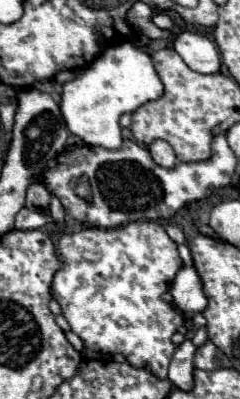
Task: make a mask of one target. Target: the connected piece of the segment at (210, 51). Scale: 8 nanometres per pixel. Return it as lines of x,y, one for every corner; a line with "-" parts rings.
191,31
177,35
175,51
181,55
187,67
197,73
219,73
221,71
219,51
205,35
191,33

